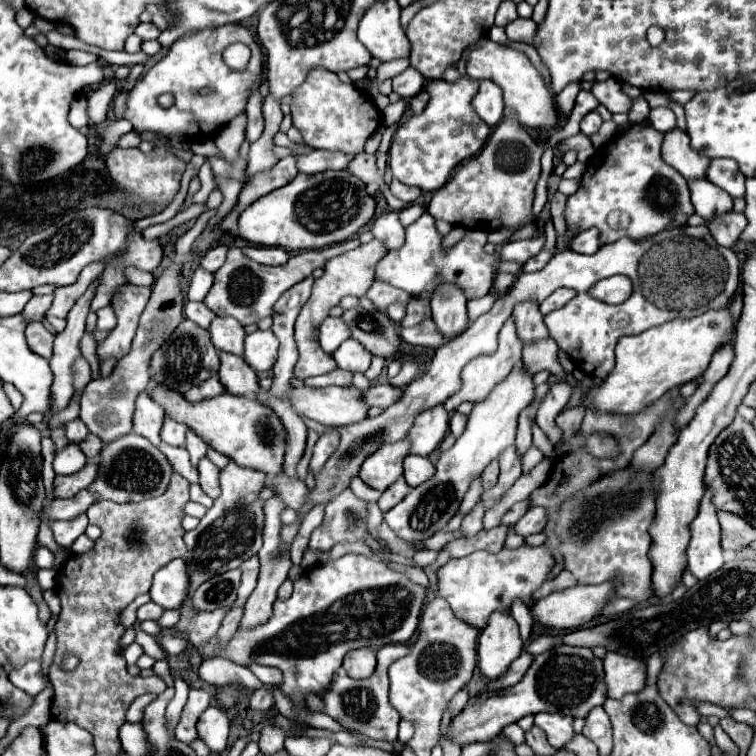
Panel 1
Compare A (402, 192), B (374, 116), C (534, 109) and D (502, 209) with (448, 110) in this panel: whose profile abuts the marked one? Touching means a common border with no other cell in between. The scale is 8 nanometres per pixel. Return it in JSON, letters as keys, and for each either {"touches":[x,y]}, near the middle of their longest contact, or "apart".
{"A":{"touches":[407,184]},"B":"apart","C":{"touches":[472,78]},"D":{"touches":[463,161]}}

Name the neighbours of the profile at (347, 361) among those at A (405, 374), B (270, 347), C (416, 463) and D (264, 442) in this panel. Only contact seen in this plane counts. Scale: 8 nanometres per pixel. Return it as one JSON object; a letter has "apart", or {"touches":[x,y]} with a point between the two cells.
{"A":"apart","B":"apart","C":"apart","D":"apart"}

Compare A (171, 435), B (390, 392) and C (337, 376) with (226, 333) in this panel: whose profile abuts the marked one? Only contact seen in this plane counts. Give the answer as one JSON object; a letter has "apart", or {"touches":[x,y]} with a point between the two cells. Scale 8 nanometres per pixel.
{"A":"apart","B":"apart","C":"apart"}

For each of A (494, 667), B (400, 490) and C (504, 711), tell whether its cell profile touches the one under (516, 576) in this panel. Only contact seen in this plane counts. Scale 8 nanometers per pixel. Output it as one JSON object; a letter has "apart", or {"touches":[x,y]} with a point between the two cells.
{"A":{"touches":[490,617]},"B":"apart","C":"apart"}

